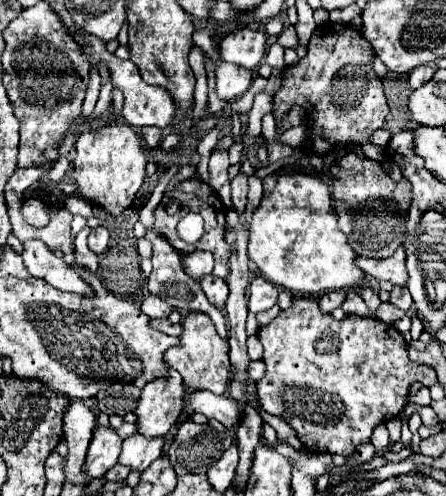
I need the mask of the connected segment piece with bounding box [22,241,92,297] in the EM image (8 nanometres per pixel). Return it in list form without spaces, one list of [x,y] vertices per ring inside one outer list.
[[[40,241],[24,243],[22,259],[24,259],[26,269],[34,277],[44,279],[52,287],[60,291],[70,291],[70,293],[80,293],[84,297],[92,297],[92,287],[72,269],[72,265],[64,263],[50,249],[44,249]]]

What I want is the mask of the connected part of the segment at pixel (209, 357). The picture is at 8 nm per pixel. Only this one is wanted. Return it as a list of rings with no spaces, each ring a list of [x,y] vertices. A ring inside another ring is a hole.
[[[190,313],[182,325],[184,325],[184,333],[180,337],[180,347],[168,349],[164,361],[182,375],[184,393],[212,391],[216,395],[224,395],[230,389],[230,381],[232,381],[228,341],[224,341],[216,333],[212,319],[204,313]]]

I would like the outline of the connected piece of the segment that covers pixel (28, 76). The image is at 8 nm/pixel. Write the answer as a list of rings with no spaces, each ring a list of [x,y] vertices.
[[[46,1],[36,3],[34,7],[24,9],[22,25],[18,25],[18,17],[4,29],[6,49],[4,49],[4,87],[14,109],[16,119],[20,121],[20,153],[18,167],[38,167],[38,159],[44,165],[46,161],[56,157],[58,141],[64,131],[74,123],[74,119],[82,113],[82,101],[86,95],[90,65],[86,55],[80,51],[78,43],[70,35],[70,31],[62,25],[58,15],[50,9]]]

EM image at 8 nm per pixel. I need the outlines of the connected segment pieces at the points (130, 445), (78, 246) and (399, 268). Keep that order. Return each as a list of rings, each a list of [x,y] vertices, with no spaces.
[[[134,433],[128,439],[124,439],[124,443],[122,443],[120,463],[128,465],[136,473],[142,473],[156,457],[160,457],[162,447],[164,447],[162,437],[146,439],[146,437],[140,437],[138,433]]]
[[[84,227],[84,229],[76,235],[76,241],[74,241],[76,253],[74,253],[74,257],[76,257],[76,265],[78,265],[80,269],[86,269],[86,271],[90,271],[90,273],[96,273],[96,271],[98,271],[98,255],[92,253],[92,251],[88,249],[88,245],[86,245],[88,233],[90,233],[90,227]]]
[[[398,247],[394,255],[386,259],[366,259],[366,257],[356,257],[356,267],[364,271],[364,275],[370,275],[378,281],[390,281],[394,285],[404,287],[408,281],[408,273],[404,269],[404,249]]]

